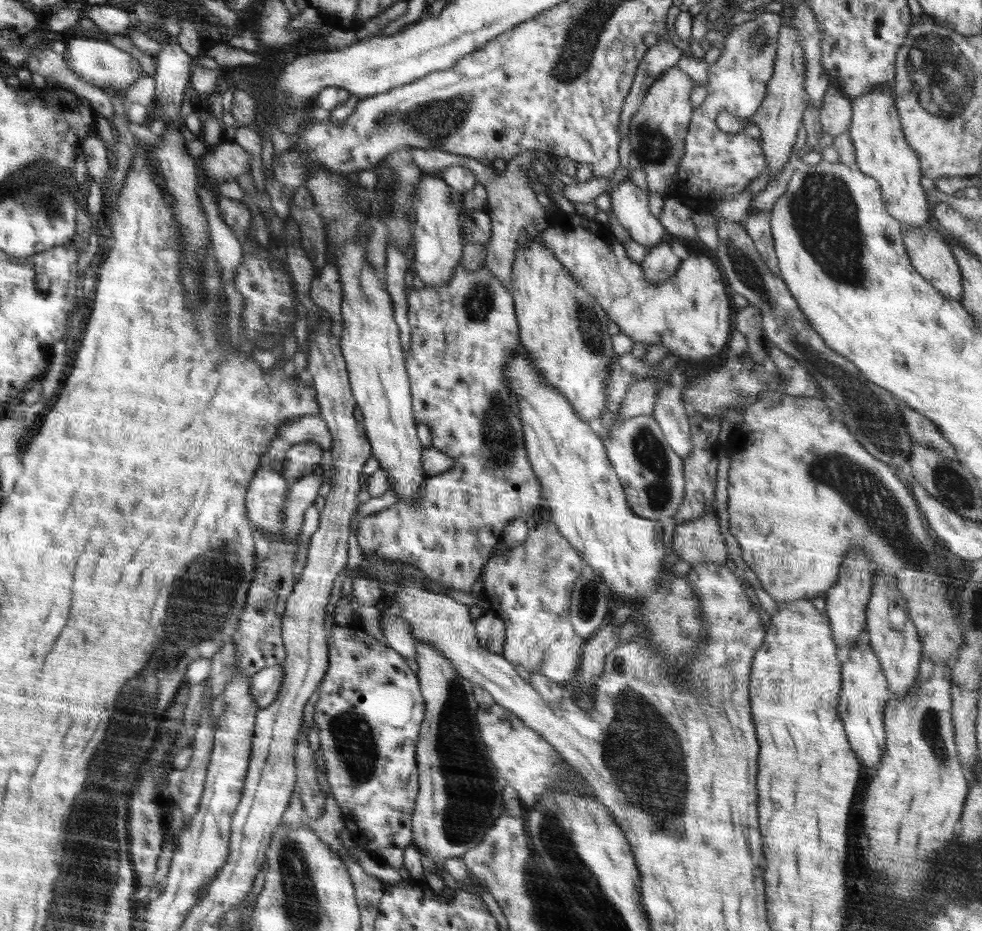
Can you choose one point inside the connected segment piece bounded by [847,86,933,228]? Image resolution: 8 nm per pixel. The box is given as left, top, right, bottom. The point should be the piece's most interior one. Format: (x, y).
(882, 152)

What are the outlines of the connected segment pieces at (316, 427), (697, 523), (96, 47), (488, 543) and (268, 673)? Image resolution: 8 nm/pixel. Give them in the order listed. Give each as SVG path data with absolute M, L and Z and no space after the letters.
M306 414L284 421L277 429L276 438L291 445L311 441L321 446L323 450L332 448L332 438L326 421L319 414Z
M715 514L702 516L690 522L682 522L682 524L674 525L673 546L667 548L666 556L672 551L676 552L679 560L686 562L714 562L714 564L725 564L728 558L726 541L720 532L719 516Z
M81 37L70 40L66 45L63 60L78 79L100 88L113 87L126 91L130 84L142 78L142 66L130 53L115 47L103 37Z
M459 261L458 266L454 268L454 276L448 280L448 284L436 286L436 288L424 284L423 288L418 290L410 288L407 296L407 305L411 337L410 347L408 347L405 356L405 368L410 380L414 418L417 423L428 424L432 433L433 447L446 454L446 456L450 456L454 460L454 466L436 476L426 477L426 483L422 484L422 490L420 490L423 500L418 507L415 505L406 507L404 504L397 502L393 506L390 506L390 508L386 508L386 510L362 517L358 524L358 544L364 554L378 555L382 561L388 564L395 563L396 560L408 562L414 568L418 568L424 576L428 576L432 582L440 582L440 584L445 584L456 590L470 591L474 582L479 580L484 564L492 557L492 552L496 548L498 540L503 536L504 527L508 526L516 518L522 518L522 520L532 518L532 515L536 515L536 510L541 511L544 507L543 497L541 496L541 484L536 473L532 470L528 453L526 453L520 416L512 408L510 391L507 387L507 382L505 382L507 380L505 370L507 370L510 360L514 358L514 348L520 343L520 330L513 304L513 296L511 295L510 287L504 286L498 278L492 276L492 270L486 268L484 263L478 270L468 272L464 268L464 264Z
M282 665L269 666L252 674L252 686L250 686L250 692L252 699L256 701L258 710L270 706L276 696L278 696L278 690L282 686Z

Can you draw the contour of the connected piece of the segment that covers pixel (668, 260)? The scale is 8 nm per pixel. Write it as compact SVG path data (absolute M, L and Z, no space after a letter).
M670 243L644 248L646 255L641 262L644 277L654 285L672 278L680 266L681 259L672 251Z

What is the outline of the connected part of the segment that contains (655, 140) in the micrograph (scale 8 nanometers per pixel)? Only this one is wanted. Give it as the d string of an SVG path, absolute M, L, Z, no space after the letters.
M677 65L672 66L650 86L638 112L630 120L630 146L634 156L638 158L642 171L646 174L648 190L662 198L671 198L670 184L672 176L679 170L680 158L684 156L688 124L692 116L693 106L690 94L695 82L684 74Z

